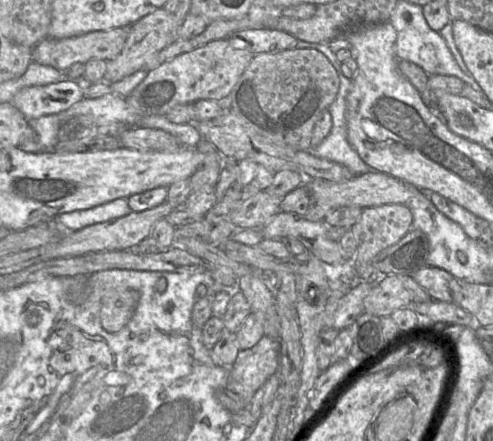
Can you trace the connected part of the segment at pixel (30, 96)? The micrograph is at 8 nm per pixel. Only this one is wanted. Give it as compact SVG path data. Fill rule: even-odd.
M62 78L59 82L21 89L12 104L29 120L58 114L83 99L83 86L76 80Z

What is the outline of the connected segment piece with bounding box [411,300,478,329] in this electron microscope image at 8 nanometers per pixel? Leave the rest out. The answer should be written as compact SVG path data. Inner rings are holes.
M431 300L423 303L411 303L412 309L420 316L425 316L432 323L462 325L477 329L476 318L456 303Z

